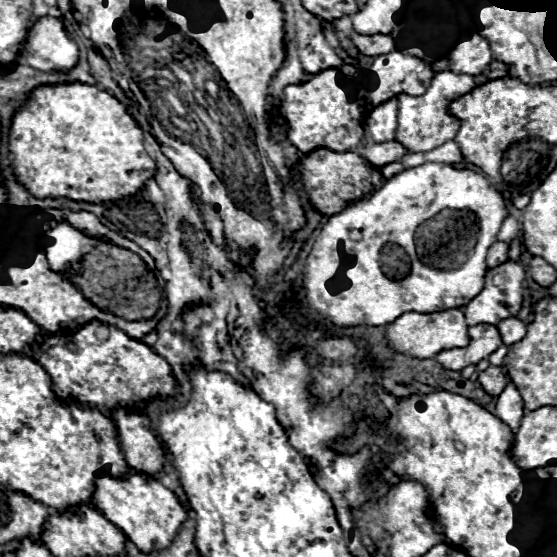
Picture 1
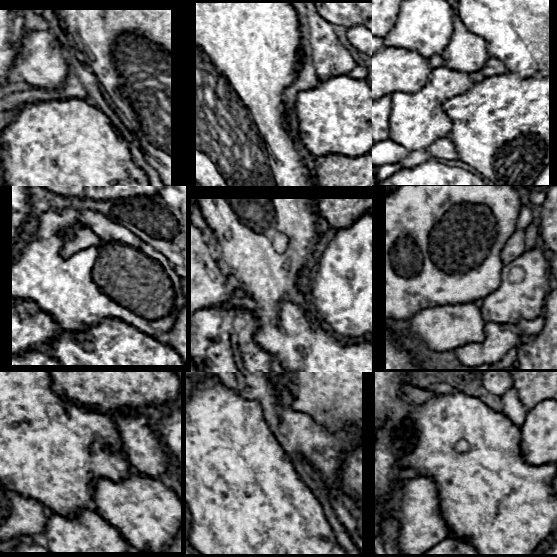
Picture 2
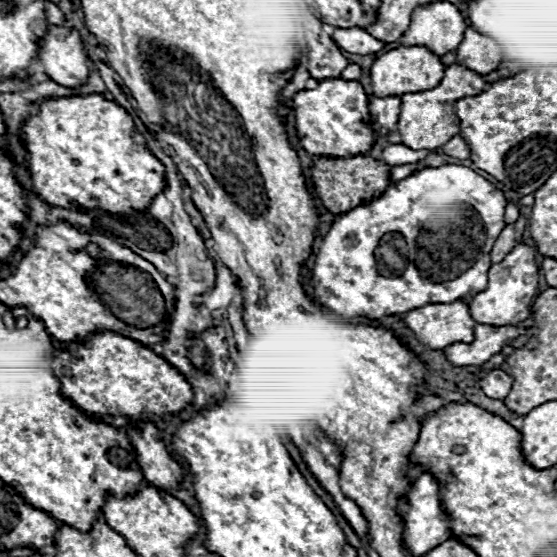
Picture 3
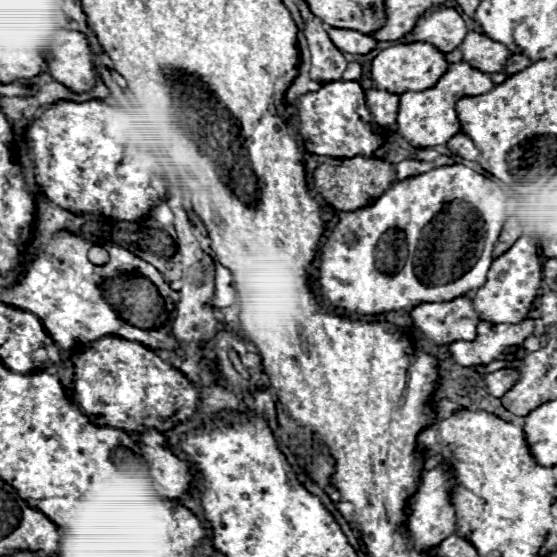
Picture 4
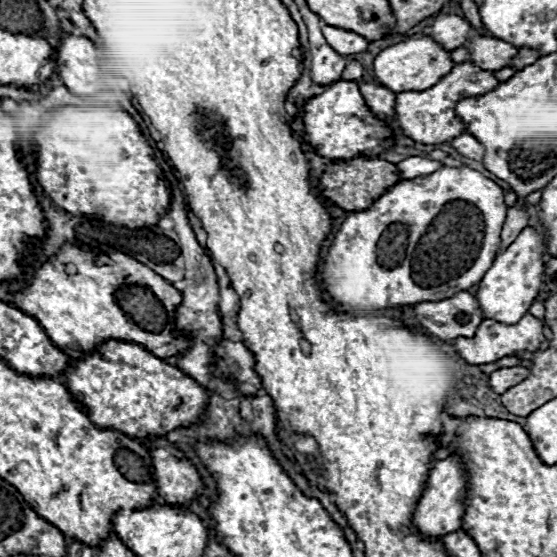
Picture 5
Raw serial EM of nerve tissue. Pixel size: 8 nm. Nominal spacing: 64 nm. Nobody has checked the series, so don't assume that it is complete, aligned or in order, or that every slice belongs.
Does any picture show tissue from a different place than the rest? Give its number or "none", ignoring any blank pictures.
none

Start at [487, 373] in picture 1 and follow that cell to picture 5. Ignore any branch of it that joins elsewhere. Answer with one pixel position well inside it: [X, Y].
[502, 379]

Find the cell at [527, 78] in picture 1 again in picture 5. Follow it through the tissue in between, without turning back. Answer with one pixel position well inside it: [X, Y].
[530, 15]

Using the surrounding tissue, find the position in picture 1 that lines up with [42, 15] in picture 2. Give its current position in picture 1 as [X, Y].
[57, 5]

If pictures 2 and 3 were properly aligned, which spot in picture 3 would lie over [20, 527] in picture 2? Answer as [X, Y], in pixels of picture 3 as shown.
[25, 532]

